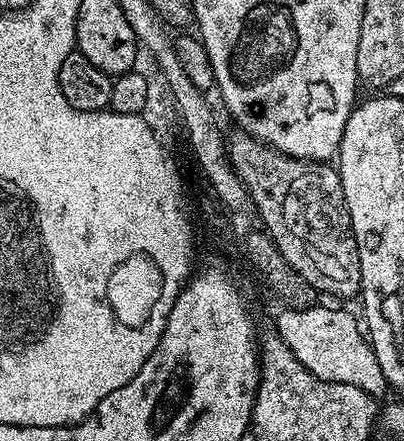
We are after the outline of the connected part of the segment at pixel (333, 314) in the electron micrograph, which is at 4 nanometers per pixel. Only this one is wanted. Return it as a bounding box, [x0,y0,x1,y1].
[275,305,388,397]

